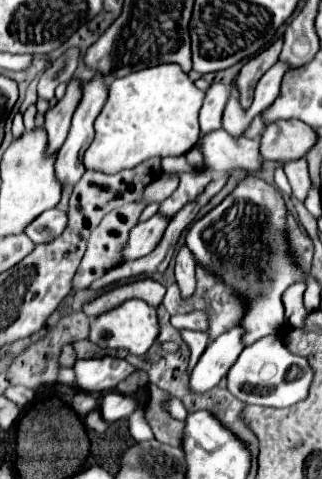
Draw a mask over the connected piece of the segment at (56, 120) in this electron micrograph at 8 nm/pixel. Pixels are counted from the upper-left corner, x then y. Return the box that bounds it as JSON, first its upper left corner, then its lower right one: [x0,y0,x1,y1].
[45,77,81,153]

